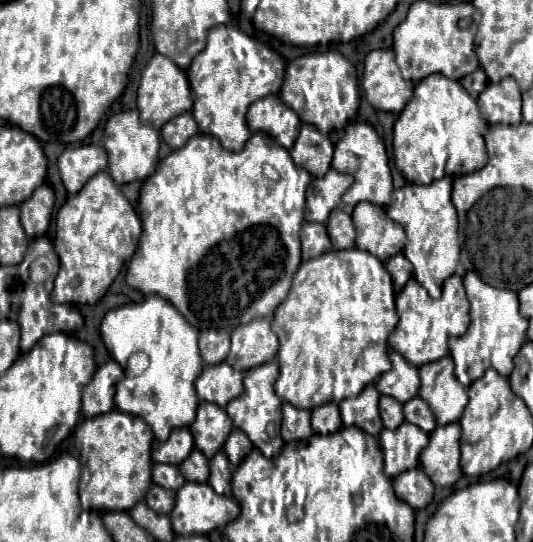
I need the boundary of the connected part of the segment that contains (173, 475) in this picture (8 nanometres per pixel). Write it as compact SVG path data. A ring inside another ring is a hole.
M155 463L153 465L153 483L165 487L165 489L179 489L185 485L183 475L179 473L177 465L163 465Z

